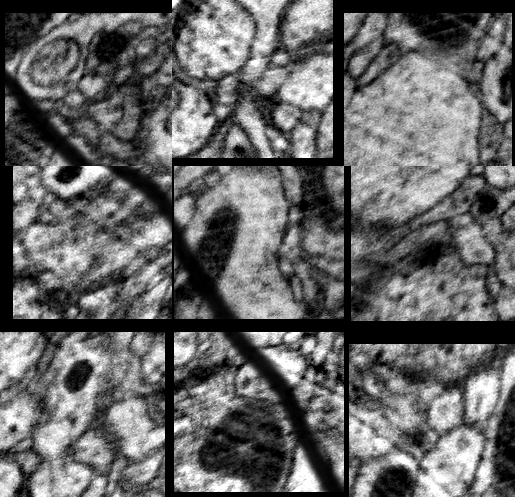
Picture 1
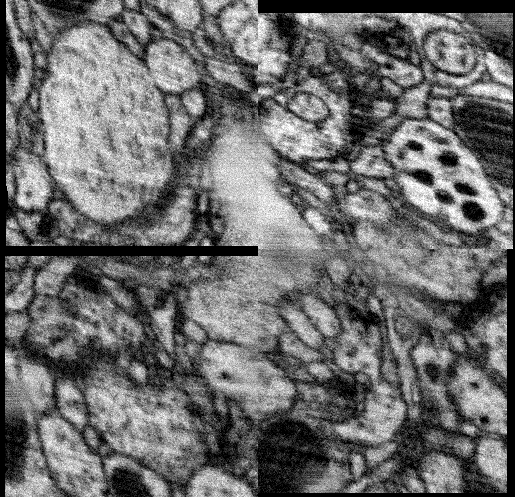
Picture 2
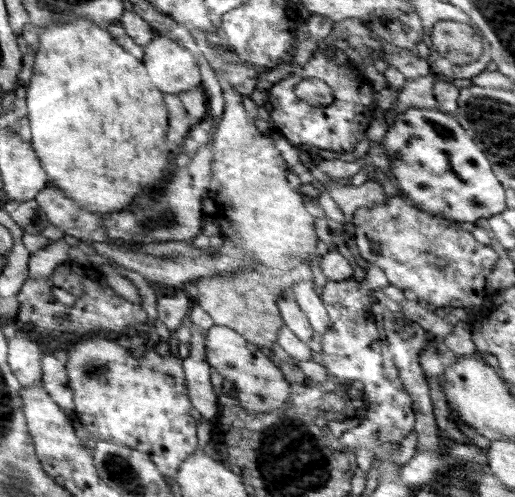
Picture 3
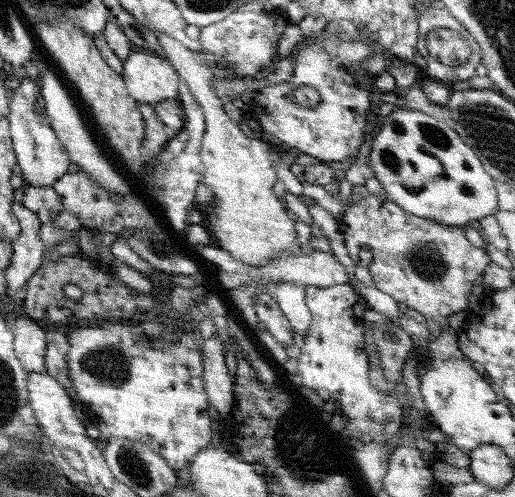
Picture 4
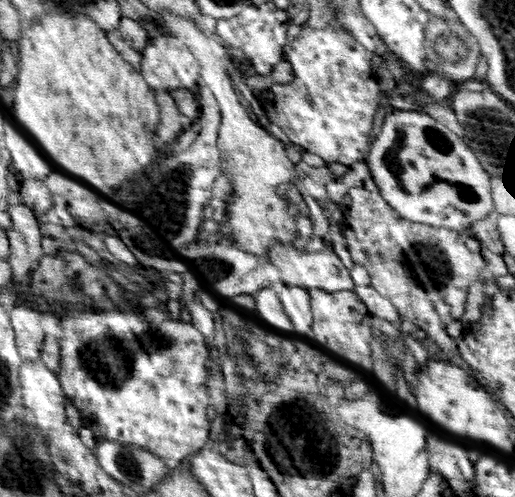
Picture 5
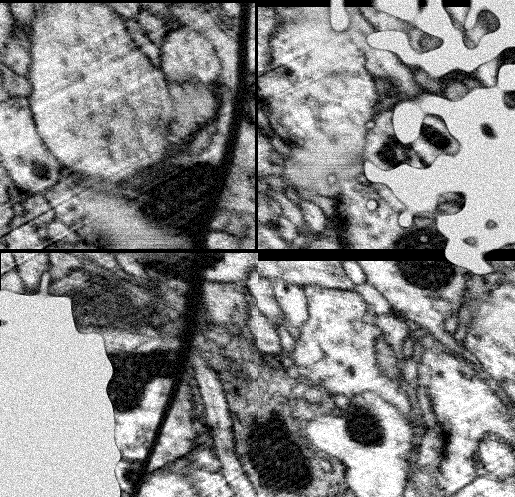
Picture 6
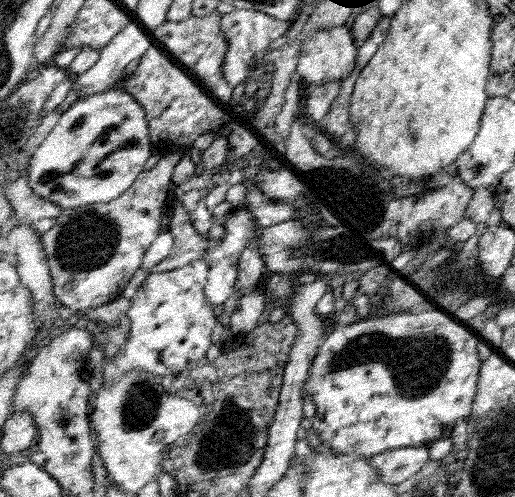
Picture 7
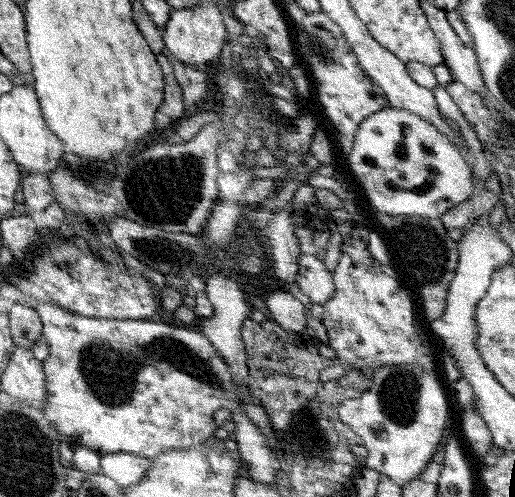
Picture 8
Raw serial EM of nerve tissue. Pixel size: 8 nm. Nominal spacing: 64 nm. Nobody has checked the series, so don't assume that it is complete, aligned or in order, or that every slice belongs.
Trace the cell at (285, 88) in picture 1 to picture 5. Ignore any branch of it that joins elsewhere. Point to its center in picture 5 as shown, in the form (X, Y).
(166, 63)

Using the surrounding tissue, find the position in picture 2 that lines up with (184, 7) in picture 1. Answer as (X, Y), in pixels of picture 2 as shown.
(284, 19)

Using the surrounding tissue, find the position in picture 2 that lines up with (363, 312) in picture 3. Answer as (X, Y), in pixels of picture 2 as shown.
(368, 311)

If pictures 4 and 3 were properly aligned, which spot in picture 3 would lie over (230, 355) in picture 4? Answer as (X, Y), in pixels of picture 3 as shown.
(214, 366)

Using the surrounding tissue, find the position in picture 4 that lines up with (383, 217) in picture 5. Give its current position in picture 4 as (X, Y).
(382, 212)

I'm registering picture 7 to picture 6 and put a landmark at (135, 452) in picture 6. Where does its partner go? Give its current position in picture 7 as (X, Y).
(398, 439)

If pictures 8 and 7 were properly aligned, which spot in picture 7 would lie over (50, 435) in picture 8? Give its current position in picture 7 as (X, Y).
(475, 427)

